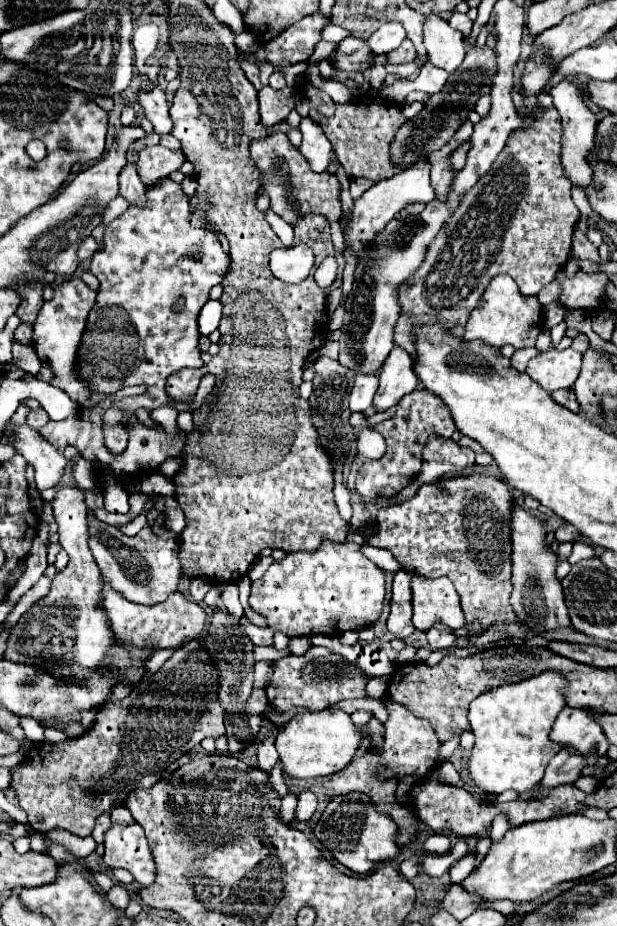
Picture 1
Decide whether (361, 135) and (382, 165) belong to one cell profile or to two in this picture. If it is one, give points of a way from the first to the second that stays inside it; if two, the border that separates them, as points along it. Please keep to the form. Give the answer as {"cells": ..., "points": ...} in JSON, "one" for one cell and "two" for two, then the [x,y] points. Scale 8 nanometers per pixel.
{"cells":"one","points":[[366,153]]}

